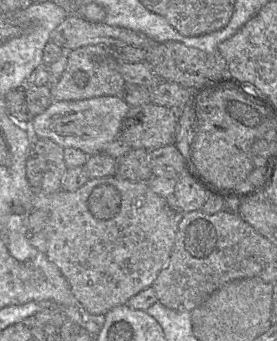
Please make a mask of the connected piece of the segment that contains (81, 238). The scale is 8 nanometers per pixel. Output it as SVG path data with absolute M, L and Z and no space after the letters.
M116 176L90 178L75 191L62 189L54 193L35 190L34 210L46 211L49 220L43 229L47 239L47 258L67 280L79 306L91 316L104 316L118 305L151 287L167 264L174 246L182 212L155 193L146 182L133 182Z

